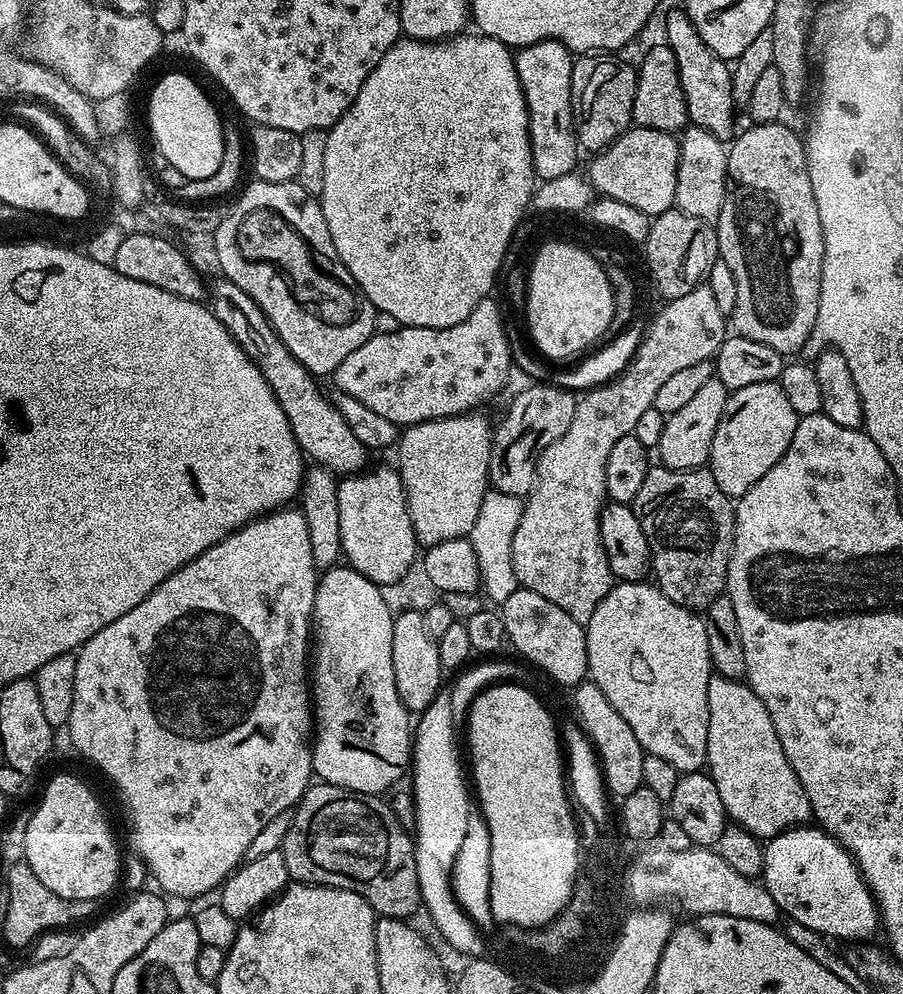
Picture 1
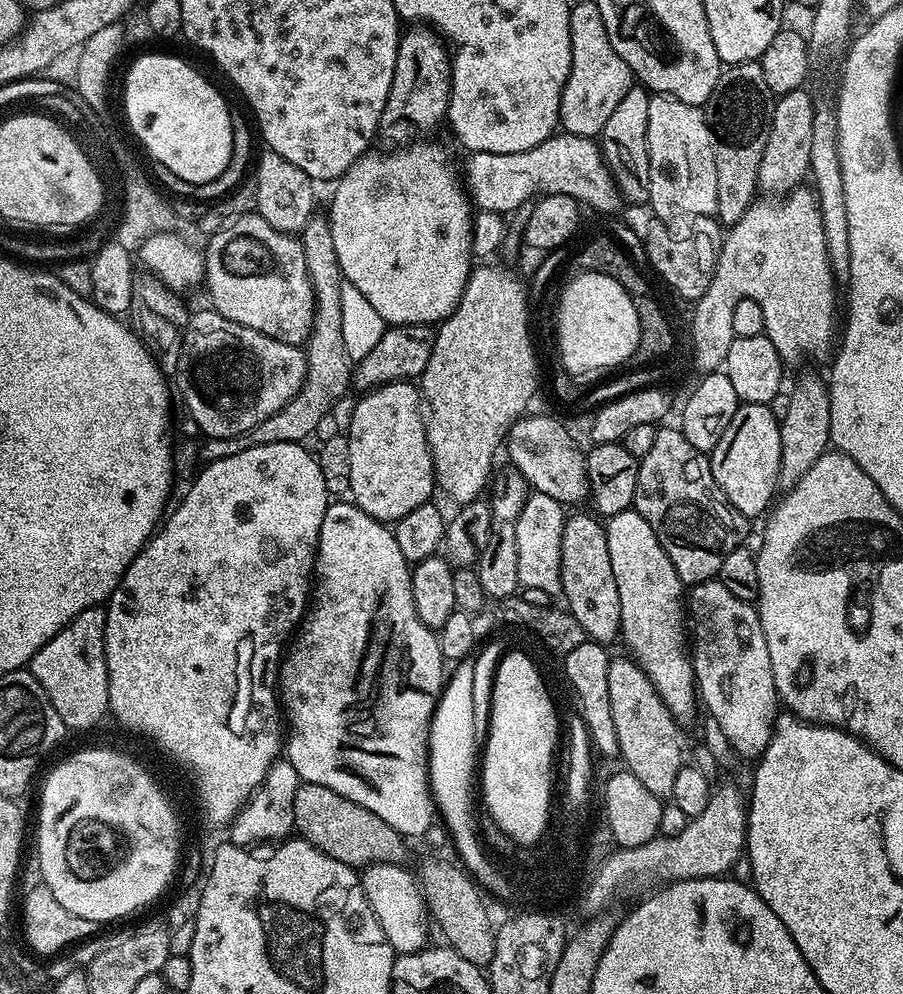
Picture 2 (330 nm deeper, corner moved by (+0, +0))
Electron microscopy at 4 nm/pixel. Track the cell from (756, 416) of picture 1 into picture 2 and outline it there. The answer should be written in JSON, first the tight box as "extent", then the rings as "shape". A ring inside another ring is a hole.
{"extent":[710,403,780,517],"shape":[[[741,403],[734,418],[730,418],[730,426],[726,426],[726,434],[718,438],[718,446],[714,446],[710,459],[714,482],[718,482],[728,501],[743,516],[763,517],[773,503],[772,495],[778,492],[780,422],[774,418],[771,407],[767,404]]]}

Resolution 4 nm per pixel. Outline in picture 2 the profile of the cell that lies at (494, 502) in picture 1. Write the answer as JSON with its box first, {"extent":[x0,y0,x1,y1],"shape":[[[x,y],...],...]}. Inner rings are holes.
{"extent":[517,491,566,598],"shape":[[[533,491],[518,514],[517,554],[518,578],[524,588],[546,590],[553,598],[561,595],[560,567],[562,566],[562,530],[566,519],[565,505],[559,504],[550,494]]]}

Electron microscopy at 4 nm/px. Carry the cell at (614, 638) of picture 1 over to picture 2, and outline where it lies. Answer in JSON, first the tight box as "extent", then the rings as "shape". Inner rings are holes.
{"extent":[606,510,698,722],"shape":[[[635,510],[619,512],[607,517],[606,546],[610,550],[610,566],[614,570],[614,582],[618,582],[618,602],[622,606],[620,636],[628,643],[631,659],[639,664],[658,690],[662,702],[677,722],[692,720],[698,712],[698,685],[692,673],[692,661],[686,651],[686,588],[681,584],[666,550],[658,542],[650,522]]]}

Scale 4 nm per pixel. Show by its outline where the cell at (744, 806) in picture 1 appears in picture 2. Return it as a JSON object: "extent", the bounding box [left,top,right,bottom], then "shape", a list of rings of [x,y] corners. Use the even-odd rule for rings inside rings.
{"extent":[686,578,778,756],"shape":[[[717,578],[701,584],[693,584],[686,592],[686,612],[690,617],[690,659],[692,673],[696,675],[698,700],[708,711],[707,715],[722,726],[729,749],[740,756],[763,756],[774,735],[778,719],[778,697],[774,686],[774,670],[770,670],[770,650],[766,650],[766,638],[762,634],[760,613],[749,601],[734,598]]]}

